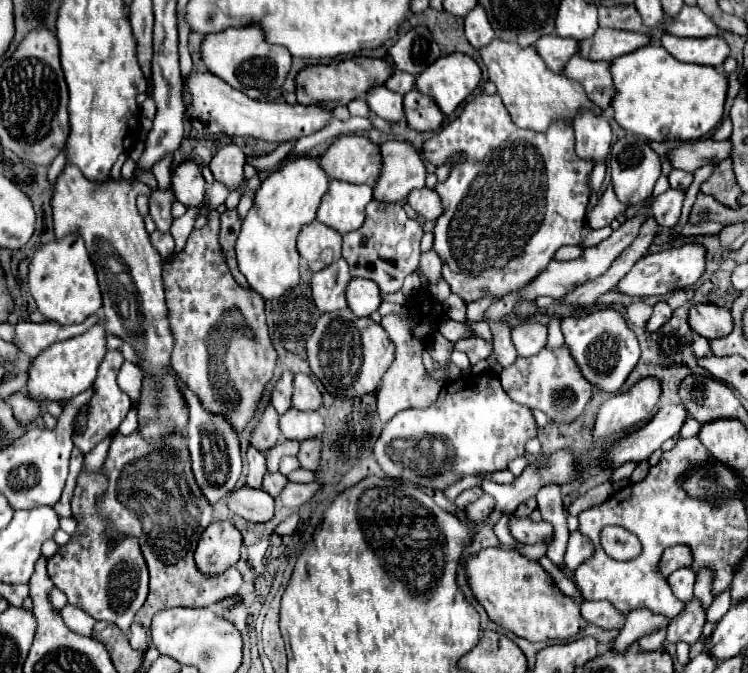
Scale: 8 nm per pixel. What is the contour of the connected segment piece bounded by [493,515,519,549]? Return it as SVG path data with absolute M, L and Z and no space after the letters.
M503 515L500 521L493 527L493 530L499 539L501 547L514 549L519 542L510 535L508 519L508 515Z

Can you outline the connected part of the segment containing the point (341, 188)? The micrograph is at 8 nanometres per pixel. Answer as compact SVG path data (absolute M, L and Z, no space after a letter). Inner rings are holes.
M332 179L328 193L322 197L318 221L338 233L350 233L362 227L366 205L372 201L372 187L352 185Z

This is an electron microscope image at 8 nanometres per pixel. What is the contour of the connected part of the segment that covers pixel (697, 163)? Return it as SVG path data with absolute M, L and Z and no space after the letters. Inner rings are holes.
M696 139L690 143L682 143L676 149L668 151L666 159L674 169L696 171L706 163L728 159L730 141L712 141L712 139Z

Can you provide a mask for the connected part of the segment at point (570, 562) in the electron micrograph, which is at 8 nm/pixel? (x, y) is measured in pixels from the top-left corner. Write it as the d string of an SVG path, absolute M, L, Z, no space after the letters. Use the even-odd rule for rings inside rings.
M578 531L570 533L570 539L566 545L566 555L564 555L564 563L566 563L568 571L576 571L576 567L592 555L592 549L594 549L594 545L592 545L592 541L588 541L588 537L584 537Z

